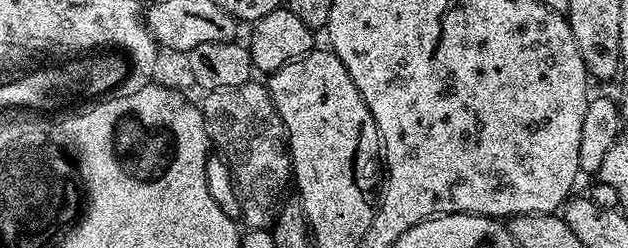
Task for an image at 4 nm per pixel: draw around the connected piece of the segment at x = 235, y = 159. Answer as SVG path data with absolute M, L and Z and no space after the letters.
M252 81L245 85L233 85L233 89L209 91L202 97L201 110L207 138L210 146L223 154L235 178L235 195L239 198L239 211L248 223L246 226L251 229L270 228L284 198L283 190L293 179L287 130L271 95L262 82Z

